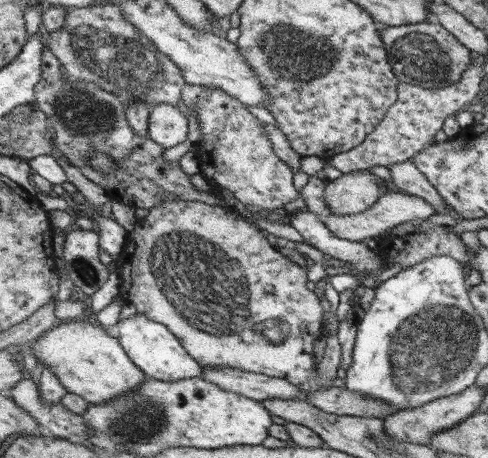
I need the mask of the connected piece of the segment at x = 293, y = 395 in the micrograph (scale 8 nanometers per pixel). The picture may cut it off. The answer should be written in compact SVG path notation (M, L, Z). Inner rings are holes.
M203 366L202 370L202 377L209 383L216 383L225 391L234 391L257 401L275 398L308 399L307 391L299 390L298 385L287 379L223 366L220 368Z

